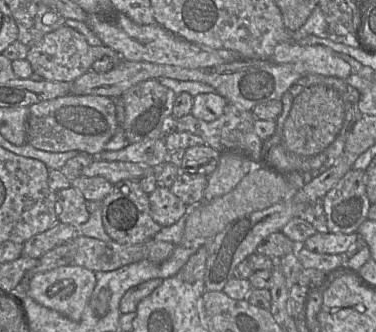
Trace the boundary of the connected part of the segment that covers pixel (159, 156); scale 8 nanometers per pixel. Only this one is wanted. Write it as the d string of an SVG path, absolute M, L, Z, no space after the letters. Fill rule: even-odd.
M158 138L131 143L117 151L103 150L97 156L97 159L143 163L158 169L168 161L169 154L170 152L165 145L164 138Z

